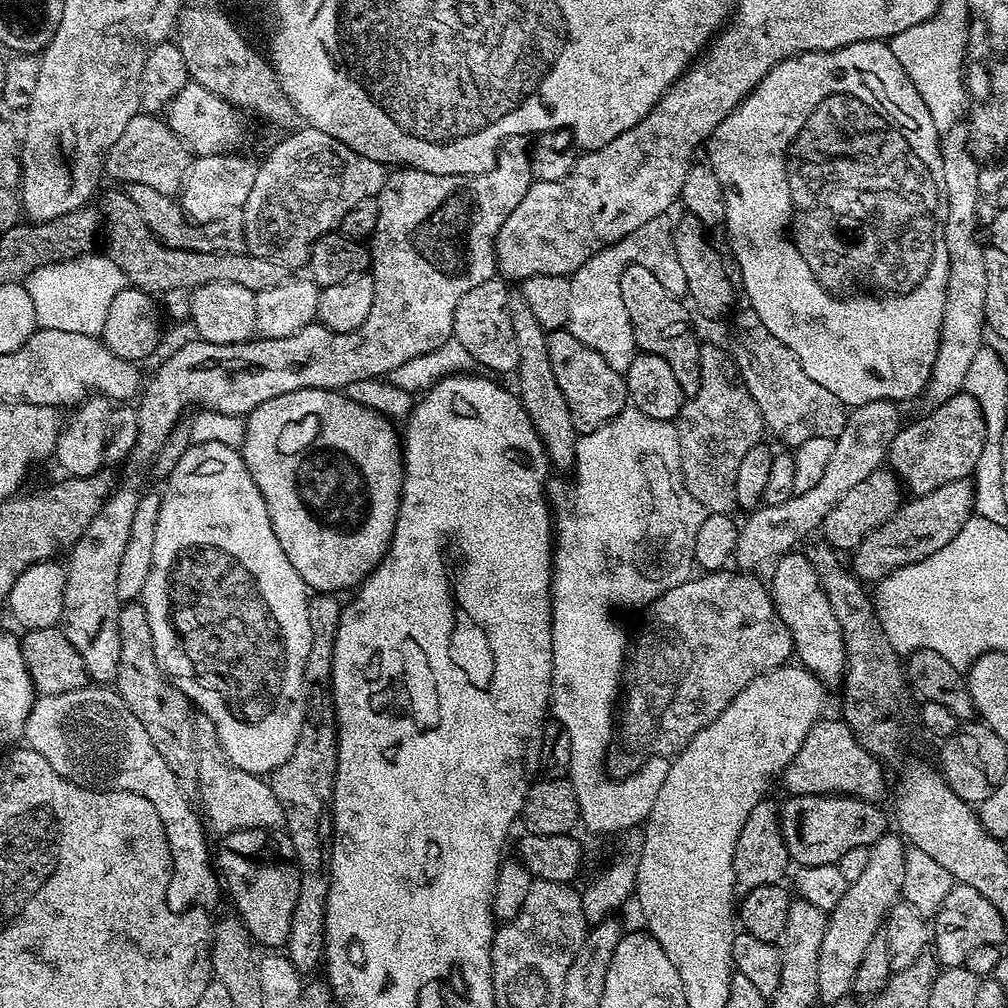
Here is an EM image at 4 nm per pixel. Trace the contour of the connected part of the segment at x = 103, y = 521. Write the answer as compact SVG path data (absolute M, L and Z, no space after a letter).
M511 136L501 144L494 166L477 176L430 174L407 166L397 167L387 173L384 188L378 195L378 226L370 237L370 275L374 282L374 306L370 306L370 314L366 314L366 322L362 322L358 330L335 332L319 322L313 322L286 338L273 340L253 338L242 344L215 344L192 338L189 344L170 353L149 380L147 377L138 396L140 404L135 405L138 414L138 440L122 462L124 476L122 472L116 491L104 503L102 510L94 514L94 522L86 526L86 534L82 534L82 538L78 538L78 542L72 545L67 553L68 562L66 561L64 569L64 605L60 611L59 623L66 638L70 638L74 650L82 654L82 662L86 662L86 670L93 681L112 682L116 679L120 657L118 614L122 607L118 596L118 566L121 565L122 554L126 554L126 542L130 542L134 514L145 491L144 475L150 472L157 454L164 448L164 443L172 439L174 426L181 423L183 416L180 415L191 404L197 404L195 407L200 410L247 417L262 402L270 402L270 398L278 398L294 390L343 390L350 382L387 377L398 370L402 362L410 362L410 358L418 358L418 354L438 350L442 342L453 339L454 310L458 310L458 302L462 302L462 297L469 290L474 290L474 286L482 286L482 282L497 275L498 230L502 230L502 222L506 222L506 218L514 214L518 202L526 198L526 190L534 182L530 170L531 153L529 137Z

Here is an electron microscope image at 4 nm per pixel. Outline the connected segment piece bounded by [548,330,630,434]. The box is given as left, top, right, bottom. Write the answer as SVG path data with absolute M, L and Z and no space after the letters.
M552 330L548 332L548 353L554 366L554 378L558 378L562 394L566 394L577 433L598 430L623 408L629 407L628 387L623 375L614 371L598 350L590 350L590 346L578 342L578 338L567 330Z

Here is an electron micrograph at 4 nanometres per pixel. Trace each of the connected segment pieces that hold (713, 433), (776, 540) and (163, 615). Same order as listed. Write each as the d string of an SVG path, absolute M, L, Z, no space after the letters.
M701 343L698 394L685 399L680 415L676 417L674 423L678 430L680 473L684 475L684 488L694 497L697 504L704 508L705 513L731 513L737 507L734 478L738 475L738 466L742 463L746 450L761 443L763 436L760 435L765 435L766 429L762 414L753 402L752 395L734 379L730 371L730 356L725 349L723 352L716 344Z
M879 400L851 409L842 426L842 434L838 434L831 445L832 453L826 462L826 470L822 470L822 478L816 485L805 492L796 492L781 505L761 506L747 513L748 521L739 525L740 533L734 553L735 567L756 570L759 564L767 560L775 561L785 552L793 551L823 525L826 514L830 514L842 494L854 490L858 482L870 478L874 470L881 468L888 459L890 442L894 442L902 427L900 412L896 408L899 407L891 400Z
M222 442L193 444L186 450L186 454L182 454L178 466L174 466L172 473L166 477L165 484L168 485L160 496L158 522L154 526L154 558L150 562L150 574L146 578L142 593L142 603L150 622L150 634L154 638L154 654L158 658L158 666L181 694L187 696L199 711L201 708L208 715L208 720L220 739L219 751L224 759L238 766L238 770L267 777L278 766L282 766L282 762L286 762L290 754L294 754L298 734L302 734L302 722L308 705L304 694L304 671L306 654L310 654L312 641L308 609L310 589L302 582L298 570L290 566L290 558L286 558L286 550L282 550L282 542L278 542L278 534L274 534L266 502L246 466L243 455L237 449L222 446Z

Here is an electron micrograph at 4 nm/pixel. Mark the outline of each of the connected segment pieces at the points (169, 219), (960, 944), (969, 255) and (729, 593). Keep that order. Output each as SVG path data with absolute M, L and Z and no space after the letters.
M129 184L126 191L130 202L134 202L134 206L138 206L138 210L142 210L142 218L152 227L156 237L166 246L178 250L201 252L202 254L245 251L246 231L241 211L222 214L220 220L197 224L189 221L188 217L184 215L183 208L173 197L158 194L158 190L152 189L150 186Z
M956 882L953 883L946 902L942 902L942 906L936 912L934 923L930 928L930 944L937 961L944 968L959 968L970 954L970 950L978 950L978 946L991 944L1003 945L1004 935L1006 929L1003 926L1002 916L994 905L978 890Z
M955 126L943 133L940 141L942 175L946 182L946 254L948 255L948 285L946 286L946 310L942 318L940 345L934 358L934 370L928 379L926 397L929 405L944 404L963 389L966 370L974 354L986 344L986 258L985 245L980 244L982 222L978 218L981 202L981 161L972 156L968 145L968 129Z
M721 570L704 572L666 590L643 609L644 621L634 632L634 643L627 649L622 673L622 695L618 700L618 744L628 752L609 751L606 768L613 777L628 778L639 766L636 756L675 757L684 751L700 728L710 726L734 702L734 698L754 678L771 672L793 659L794 649L786 622L772 605L772 593L756 574Z

